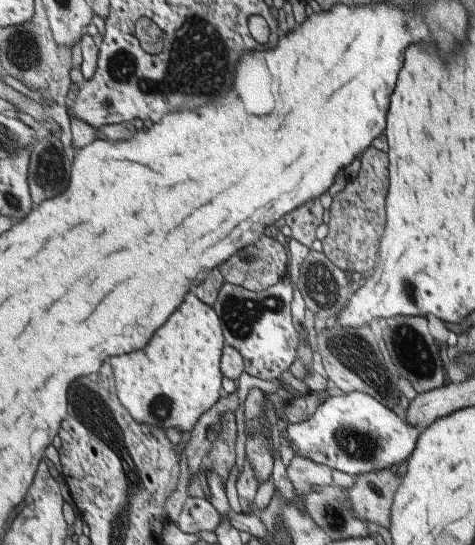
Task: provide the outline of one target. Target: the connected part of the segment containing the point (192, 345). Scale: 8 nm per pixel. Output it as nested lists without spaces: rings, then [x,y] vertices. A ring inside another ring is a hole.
[[[191,293],[191,297],[187,297],[187,301],[183,303],[183,309],[179,309],[179,313],[175,313],[175,317],[171,317],[171,321],[163,329],[159,329],[155,341],[151,341],[147,349],[113,359],[123,405],[128,407],[137,421],[165,429],[174,427],[193,431],[199,419],[225,396],[223,356],[226,344],[222,319],[215,306],[201,301],[195,293]]]

